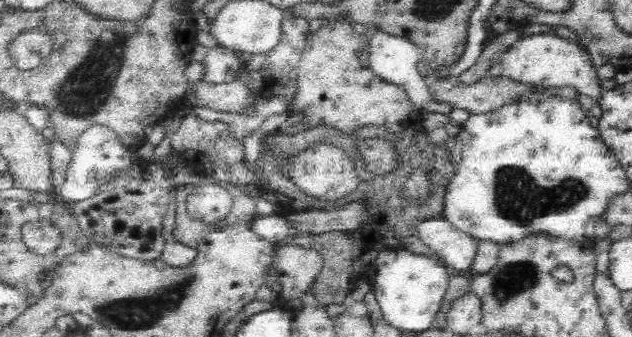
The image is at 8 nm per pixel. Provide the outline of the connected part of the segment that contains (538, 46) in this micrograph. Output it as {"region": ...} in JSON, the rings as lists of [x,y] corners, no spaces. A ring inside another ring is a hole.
{"region":[[[542,31],[515,40],[501,57],[501,77],[506,77],[518,84],[542,87],[574,87],[578,92],[591,97],[595,103],[600,100],[598,67],[581,43],[574,43],[556,31]]]}

